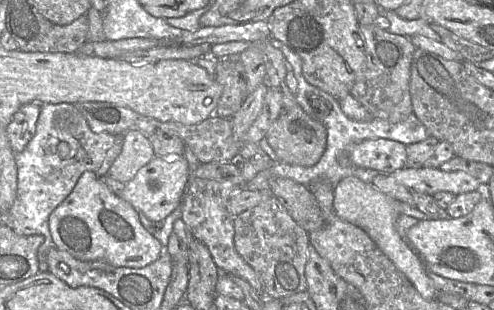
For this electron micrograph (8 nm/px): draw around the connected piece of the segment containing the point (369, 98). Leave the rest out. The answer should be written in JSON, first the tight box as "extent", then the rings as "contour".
{"extent":[350,25,416,123],"contour":[[[360,25],[366,61],[350,94],[374,119],[398,123],[413,113],[410,95],[410,70],[416,47],[409,37],[397,35],[375,25]]]}

